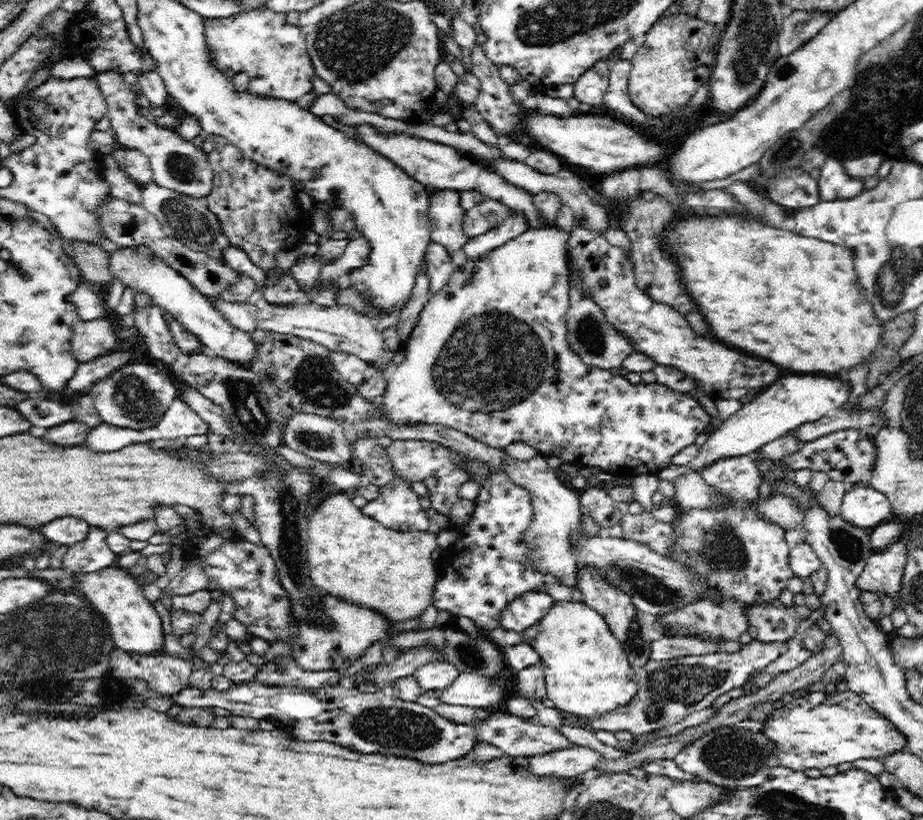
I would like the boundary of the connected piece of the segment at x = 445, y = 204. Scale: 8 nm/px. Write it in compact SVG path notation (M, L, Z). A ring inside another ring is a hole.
M456 189L438 191L431 197L431 242L441 244L450 256L472 240L463 232L463 194Z

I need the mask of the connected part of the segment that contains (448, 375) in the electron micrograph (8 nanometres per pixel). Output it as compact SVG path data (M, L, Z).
M552 225L550 227L541 227L538 229L530 229L528 232L524 232L524 234L520 234L517 238L508 241L506 244L499 246L498 248L494 248L491 252L485 254L483 258L474 260L474 261L467 261L462 266L458 267L457 270L452 274L448 284L444 285L444 288L441 288L436 294L432 294L430 300L424 305L422 312L420 313L419 319L417 320L416 327L413 329L413 332L408 338L406 344L404 344L405 349L405 359L391 368L388 372L385 372L385 378L387 379L387 387L385 388L384 394L380 396L376 402L376 409L377 416L379 418L385 418L387 421L392 421L392 423L396 423L397 426L410 426L411 424L437 424L442 427L450 427L454 430L463 432L464 434L472 437L480 441L481 443L487 444L488 446L504 449L506 448L511 442L524 442L532 447L534 447L540 454L543 456L558 456L563 463L569 463L575 465L578 468L586 467L589 468L591 466L599 467L602 471L608 472L611 475L617 476L618 478L634 478L640 475L656 475L660 471L663 471L664 468L670 468L672 466L672 458L678 455L683 448L691 446L692 443L696 440L696 436L698 434L704 432L705 428L708 426L709 422L711 422L711 416L702 409L702 406L696 399L693 399L688 394L681 394L681 392L673 391L671 388L664 386L658 382L655 383L643 383L643 382L635 382L630 383L627 377L623 377L621 375L613 374L611 371L605 371L596 367L590 367L587 364L584 364L584 361L572 351L569 347L569 343L567 340L567 310L568 307L571 306L569 303L569 290L571 289L571 277L570 277L570 267L568 267L568 253L569 253L569 246L567 242L570 240L571 233L564 232L564 230L560 230L557 226Z

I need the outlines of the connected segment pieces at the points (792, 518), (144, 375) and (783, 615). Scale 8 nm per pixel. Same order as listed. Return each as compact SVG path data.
M773 492L768 498L760 498L758 511L762 511L764 517L768 517L785 531L800 527L803 515L789 498Z
M128 362L111 372L108 378L93 383L86 393L90 395L102 422L120 428L144 430L157 426L180 391L176 389L171 375L162 374L156 367L147 363Z
M778 600L766 606L754 606L748 611L750 631L748 634L763 643L784 644L795 635L800 624L796 606L786 606Z

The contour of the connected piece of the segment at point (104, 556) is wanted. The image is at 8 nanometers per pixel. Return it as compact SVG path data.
M98 527L90 528L90 532L86 539L81 540L79 543L73 544L67 550L62 559L62 568L71 573L88 574L116 564L118 556L109 549L106 542L108 534L109 531L106 529Z

